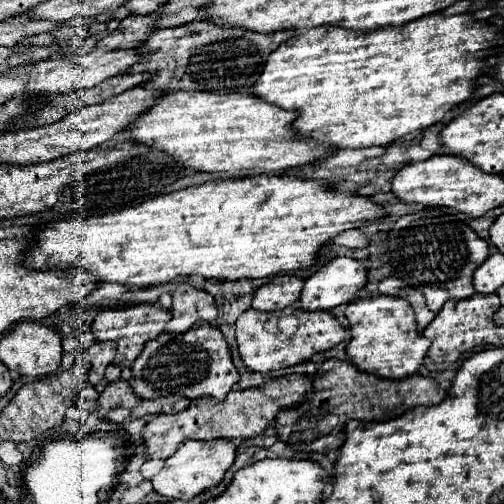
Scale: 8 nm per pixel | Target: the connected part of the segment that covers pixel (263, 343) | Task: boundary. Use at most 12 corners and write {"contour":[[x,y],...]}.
{"contour":[[248,308],[236,320],[246,368],[262,374],[334,348],[346,330],[330,312],[284,312]]}

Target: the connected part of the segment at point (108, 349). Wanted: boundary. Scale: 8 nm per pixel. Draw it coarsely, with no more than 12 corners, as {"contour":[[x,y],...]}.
{"contour":[[94,342],[84,352],[88,382],[104,378],[114,360],[114,342]]}

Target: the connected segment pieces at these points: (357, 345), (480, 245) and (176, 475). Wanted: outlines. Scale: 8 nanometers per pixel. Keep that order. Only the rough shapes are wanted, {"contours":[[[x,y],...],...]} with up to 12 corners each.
{"contours":[[[394,296],[354,298],[348,358],[380,378],[406,378],[430,342]],[[452,214],[402,216],[394,276],[428,308],[474,294],[490,246]],[[186,440],[152,478],[162,496],[190,500],[236,458],[230,440]]]}

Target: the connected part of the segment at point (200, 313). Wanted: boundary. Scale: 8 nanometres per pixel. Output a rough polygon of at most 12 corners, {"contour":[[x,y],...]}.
{"contour":[[178,284],[166,332],[182,334],[216,320],[214,298]]}

